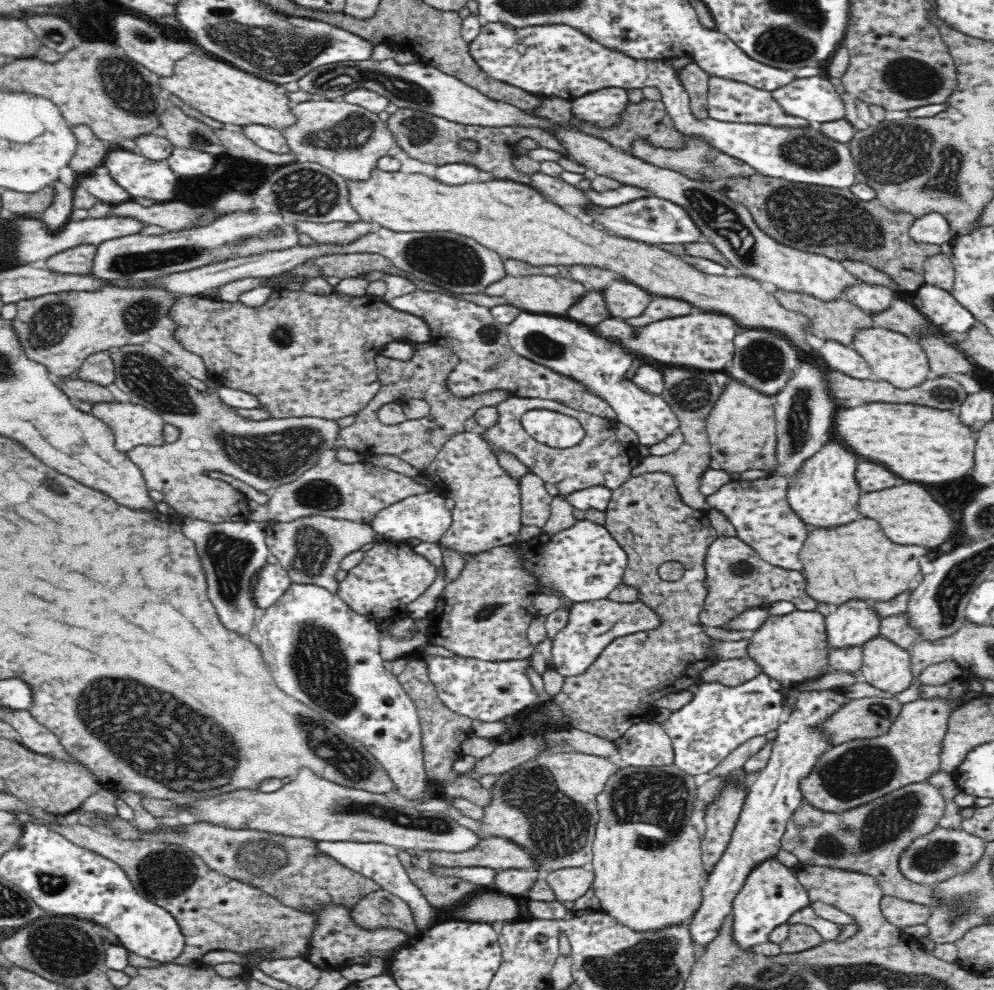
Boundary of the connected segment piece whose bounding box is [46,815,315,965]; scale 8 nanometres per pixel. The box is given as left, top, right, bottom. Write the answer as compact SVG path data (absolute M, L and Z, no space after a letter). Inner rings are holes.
M58 815L56 824L46 824L64 838L70 839L78 846L83 846L100 856L115 862L128 875L134 889L140 896L165 908L175 919L186 939L186 946L178 958L165 963L187 965L199 961L203 954L211 950L229 950L232 952L252 954L263 952L268 960L278 958L298 958L304 956L307 942L315 927L315 916L308 911L284 906L277 898L249 886L229 876L212 870L195 852L179 844L172 844L153 839L120 840L112 835L104 835L98 830L84 826L69 815Z

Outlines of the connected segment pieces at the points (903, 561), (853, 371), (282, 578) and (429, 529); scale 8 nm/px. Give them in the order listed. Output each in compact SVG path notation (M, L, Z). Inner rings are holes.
M861 516L840 526L810 528L799 557L803 562L806 593L834 608L855 598L887 601L908 590L920 572L918 558L927 551L926 547L892 542L879 522Z
M827 340L818 352L831 370L852 378L870 378L871 368L852 346L846 346L837 340Z
M266 563L258 572L253 599L261 609L268 609L290 588L293 580L279 563Z
M434 490L409 496L400 502L396 502L396 504L388 506L388 508L380 510L374 520L370 522L370 526L385 540L407 543L422 541L438 544L452 522L451 510L444 505L444 499Z

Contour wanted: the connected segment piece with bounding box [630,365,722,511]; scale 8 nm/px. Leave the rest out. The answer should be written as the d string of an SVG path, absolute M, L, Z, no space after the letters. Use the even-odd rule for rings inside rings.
M666 365L662 370L664 379L664 390L661 397L671 406L674 415L679 420L679 429L683 434L683 442L670 454L663 457L643 457L634 467L630 474L632 477L640 476L648 472L670 473L674 477L674 483L678 487L680 499L692 509L707 511L710 503L707 496L702 494L700 488L700 476L710 468L711 446L707 433L706 418L710 414L710 408L714 406L720 396L722 389L716 383L713 372L699 369L685 369L678 366Z

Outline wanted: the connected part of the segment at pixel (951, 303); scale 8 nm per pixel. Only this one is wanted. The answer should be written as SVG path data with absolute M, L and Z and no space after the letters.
M924 282L914 291L913 304L943 334L968 332L976 322L950 291Z

